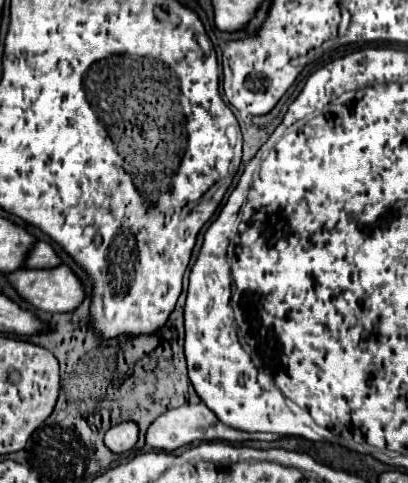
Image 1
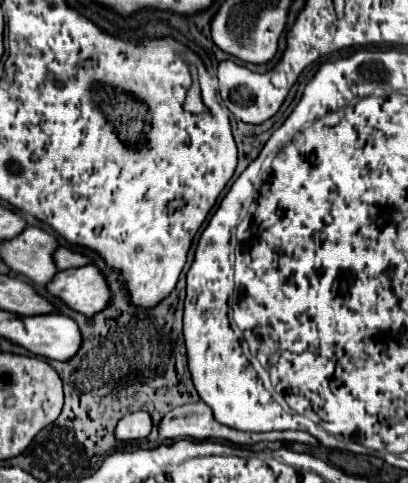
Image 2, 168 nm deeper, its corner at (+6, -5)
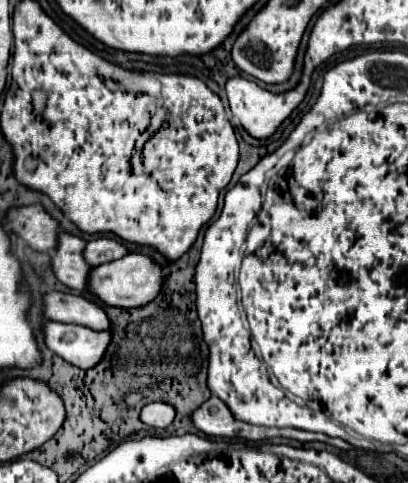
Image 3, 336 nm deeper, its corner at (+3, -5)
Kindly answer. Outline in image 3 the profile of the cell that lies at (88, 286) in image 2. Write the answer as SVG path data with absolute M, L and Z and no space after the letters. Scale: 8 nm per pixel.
M129 253L117 261L95 267L91 271L87 289L91 293L95 293L101 301L105 301L107 305L129 309L129 307L139 307L139 305L151 303L161 293L165 277L167 277L165 269L153 257L143 255L143 253Z

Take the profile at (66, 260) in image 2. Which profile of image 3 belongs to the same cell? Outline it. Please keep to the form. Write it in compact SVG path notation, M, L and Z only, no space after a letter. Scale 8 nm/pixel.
M99 237L95 241L89 241L87 243L87 249L85 249L85 259L89 265L97 267L97 265L103 265L103 263L109 263L109 261L115 261L115 259L121 259L129 253L129 249L115 241L115 239L107 239L107 237Z

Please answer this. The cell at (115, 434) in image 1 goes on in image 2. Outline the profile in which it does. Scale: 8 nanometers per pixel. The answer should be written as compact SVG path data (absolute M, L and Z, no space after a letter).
M138 411L138 413L130 413L126 417L122 417L116 425L114 437L116 441L136 441L136 439L144 439L152 429L152 419L148 413Z

